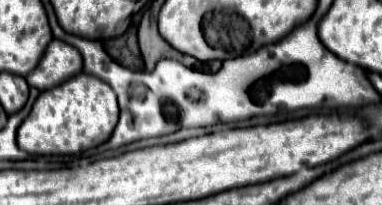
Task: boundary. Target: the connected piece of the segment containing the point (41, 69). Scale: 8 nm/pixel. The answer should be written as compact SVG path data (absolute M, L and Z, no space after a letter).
M53 40L39 66L25 80L29 86L35 86L39 90L49 90L77 76L81 70L83 70L81 52L77 52L73 46L61 40Z

